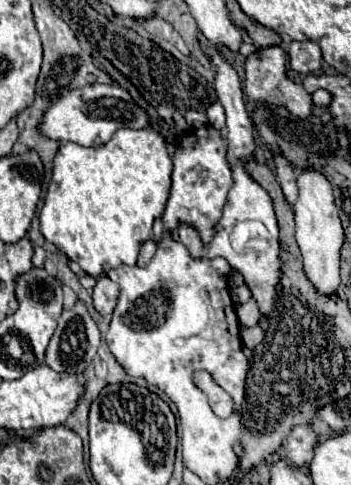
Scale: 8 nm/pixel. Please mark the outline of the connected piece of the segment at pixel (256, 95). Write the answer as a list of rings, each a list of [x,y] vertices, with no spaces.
[[[280,46],[260,48],[254,54],[250,54],[244,62],[246,70],[246,82],[248,82],[248,98],[254,102],[268,102],[276,106],[284,106],[292,116],[298,118],[310,118],[312,116],[312,96],[304,90],[302,84],[294,84],[286,76],[286,53]]]

